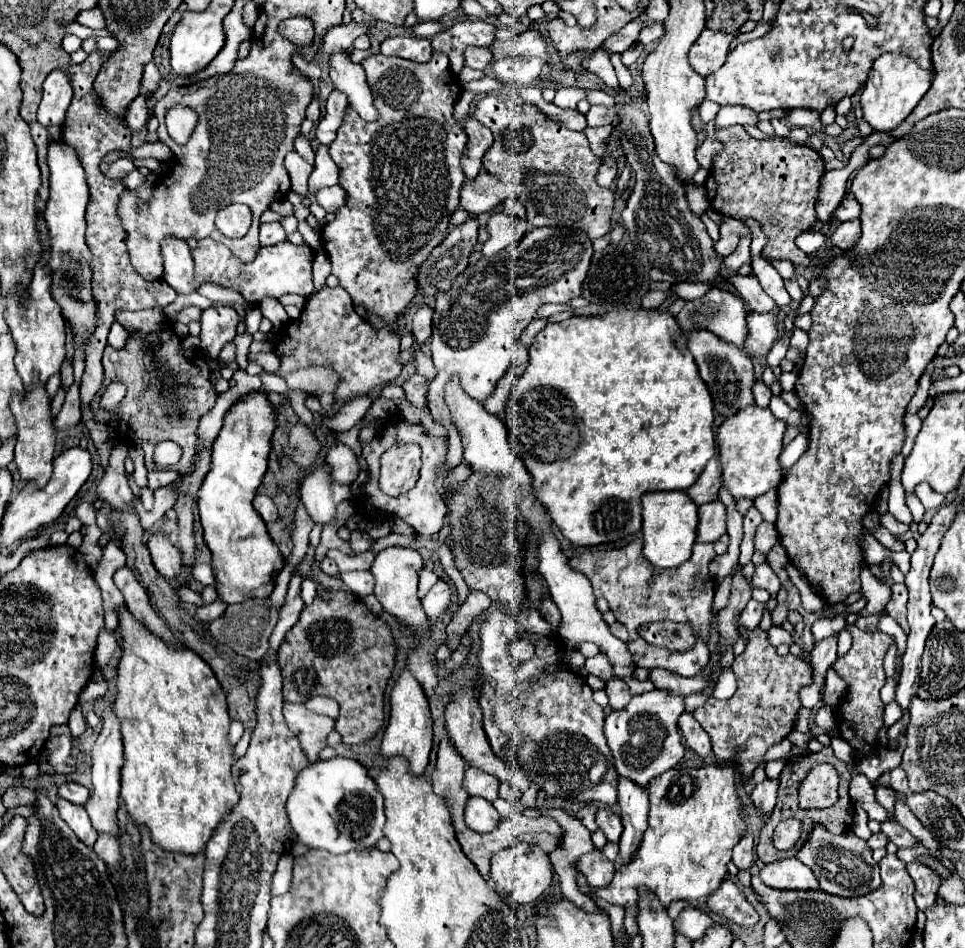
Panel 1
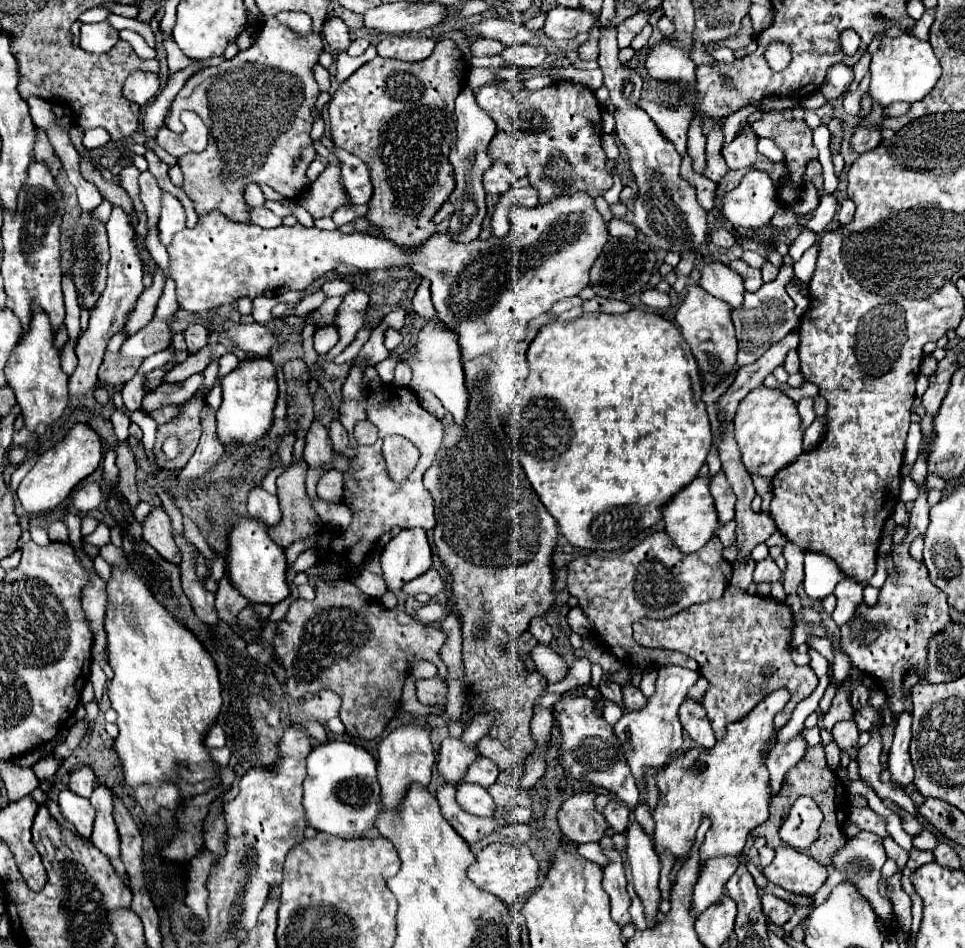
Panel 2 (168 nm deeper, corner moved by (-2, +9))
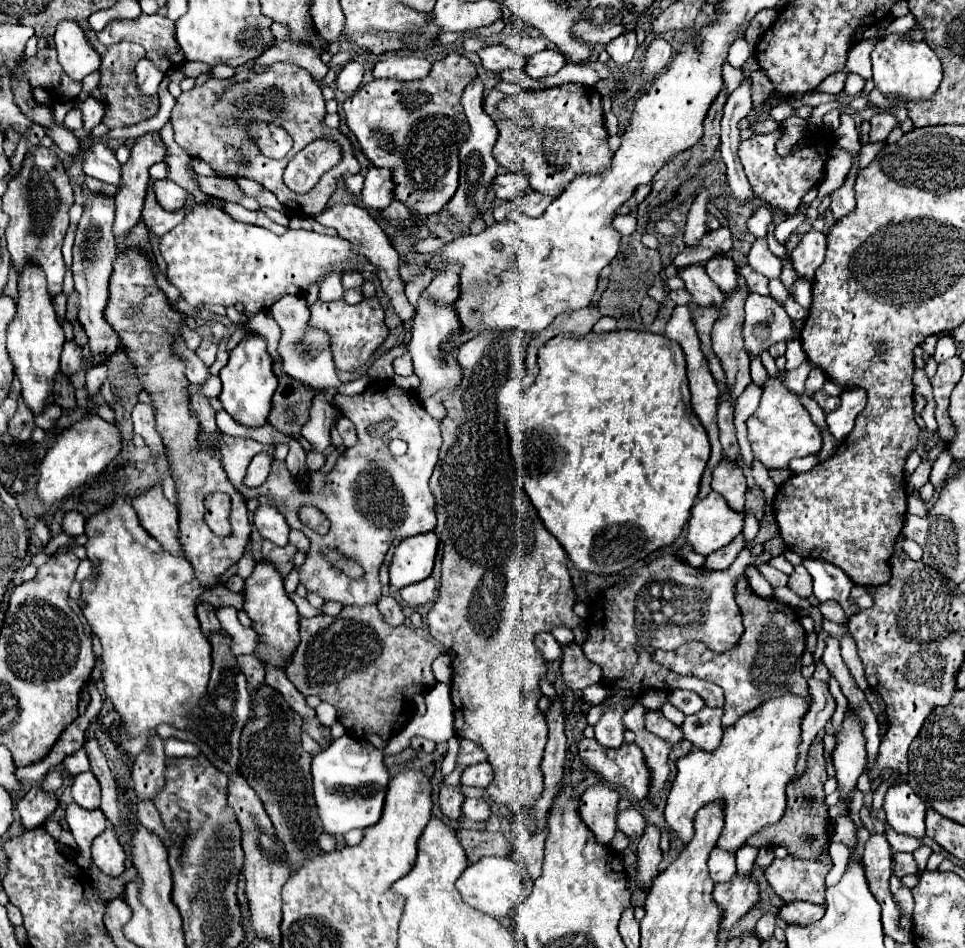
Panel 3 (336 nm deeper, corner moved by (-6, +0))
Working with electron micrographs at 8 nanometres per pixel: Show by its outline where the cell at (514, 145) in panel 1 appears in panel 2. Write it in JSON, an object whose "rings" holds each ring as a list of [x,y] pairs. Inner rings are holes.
{"rings":[[[556,81],[554,85],[548,85],[540,91],[518,91],[518,93],[510,93],[504,91],[496,85],[484,85],[476,91],[476,101],[478,105],[496,121],[498,125],[498,133],[496,137],[490,141],[490,155],[498,161],[504,163],[514,163],[514,159],[522,159],[522,163],[526,165],[526,177],[530,181],[530,185],[540,193],[540,203],[550,201],[554,195],[558,193],[576,193],[576,191],[588,191],[592,197],[604,195],[610,187],[612,187],[612,175],[606,171],[606,153],[602,149],[602,117],[600,117],[600,103],[595,93],[586,93],[592,97],[580,100],[581,93],[593,92],[582,83],[574,83],[574,81]]]}

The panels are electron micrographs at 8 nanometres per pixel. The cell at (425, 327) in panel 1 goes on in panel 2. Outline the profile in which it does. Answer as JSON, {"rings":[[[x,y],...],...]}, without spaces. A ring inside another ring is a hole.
{"rings":[[[422,279],[422,281],[420,281],[420,285],[418,285],[418,289],[416,289],[416,295],[412,297],[412,303],[414,303],[414,311],[416,311],[422,319],[430,321],[430,319],[436,317],[436,311],[434,311],[432,299],[430,299],[430,283],[428,283],[428,279]]]}

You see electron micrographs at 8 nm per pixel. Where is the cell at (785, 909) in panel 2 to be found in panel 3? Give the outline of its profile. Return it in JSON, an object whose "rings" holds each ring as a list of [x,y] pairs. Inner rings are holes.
{"rings":[[[790,902],[790,904],[784,904],[780,908],[778,916],[786,924],[808,926],[824,916],[824,906],[816,906],[816,904],[808,904],[808,902]]]}

